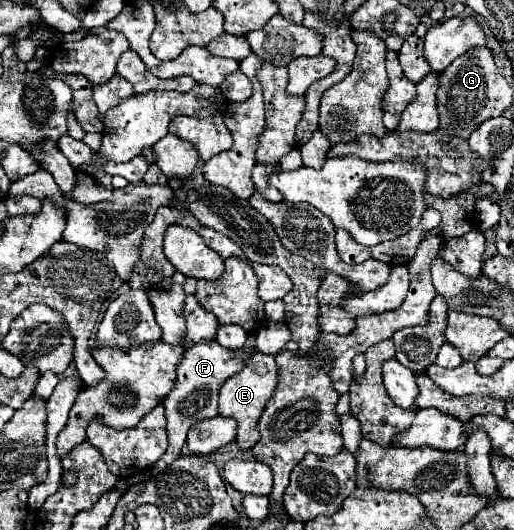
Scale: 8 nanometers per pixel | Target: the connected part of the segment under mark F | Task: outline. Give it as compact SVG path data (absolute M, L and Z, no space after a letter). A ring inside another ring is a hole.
M253 335L247 337L247 343L243 345L241 355L239 355L239 351L225 349L215 339L199 341L197 345L185 349L185 353L177 365L177 381L175 381L173 393L169 393L169 397L165 397L165 401L163 401L165 417L167 417L169 447L163 453L161 461L157 461L157 465L149 465L149 469L145 469L143 473L153 473L153 475L161 473L161 469L165 469L165 465L173 463L181 455L181 449L183 449L183 443L187 439L187 431L191 429L191 425L195 425L197 421L209 419L209 417L217 417L217 395L219 395L221 383L225 379L229 379L231 375L235 375L253 351L255 351Z

